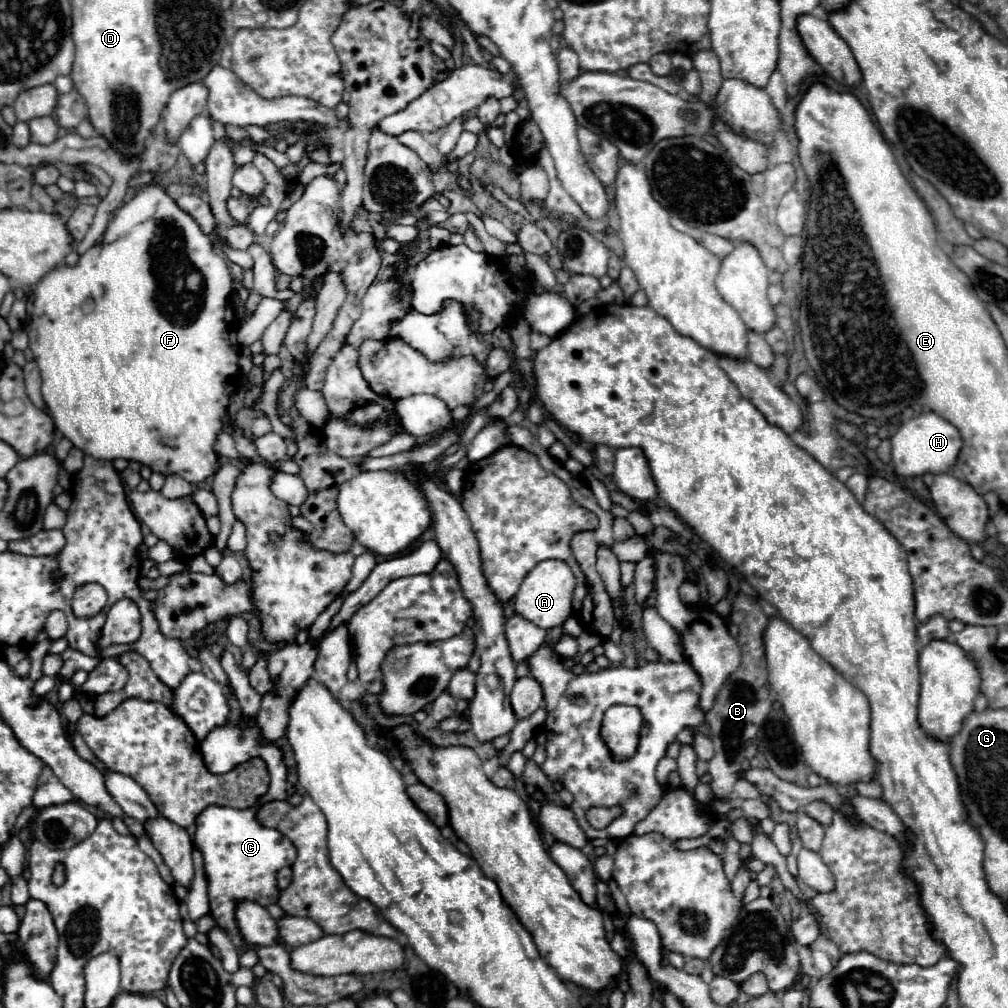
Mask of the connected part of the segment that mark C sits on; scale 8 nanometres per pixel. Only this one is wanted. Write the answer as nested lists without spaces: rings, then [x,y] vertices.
[[[218,806],[218,812],[202,812],[196,820],[194,844],[204,854],[210,912],[216,924],[230,934],[238,934],[234,922],[234,900],[254,900],[262,906],[276,902],[276,872],[284,866],[292,866],[296,860],[296,848],[292,842],[276,828],[262,826],[256,818],[256,810],[258,808],[234,810]]]

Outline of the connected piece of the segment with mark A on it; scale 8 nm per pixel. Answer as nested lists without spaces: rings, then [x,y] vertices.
[[[544,560],[540,562],[520,584],[518,594],[514,596],[514,610],[532,624],[550,630],[562,626],[572,614],[572,592],[574,592],[574,574],[562,560]]]

